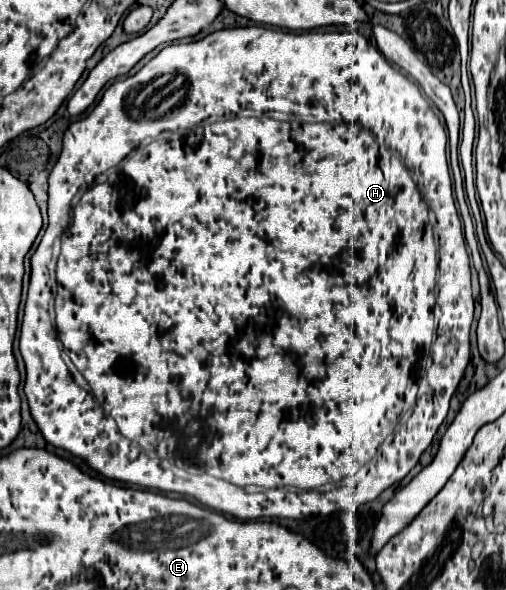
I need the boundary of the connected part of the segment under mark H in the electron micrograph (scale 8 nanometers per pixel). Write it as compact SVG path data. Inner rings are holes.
M244 27L244 29L222 29L222 31L214 31L214 33L210 33L210 35L206 35L206 37L204 37L204 39L198 39L198 41L190 41L190 43L172 43L172 45L168 45L168 47L164 47L164 49L162 49L162 51L160 51L160 53L158 53L158 55L156 55L156 57L152 57L152 59L150 59L150 61L148 61L148 63L146 63L146 65L144 65L144 67L142 67L142 69L140 69L140 71L138 71L138 73L136 73L136 75L132 75L132 77L128 77L128 79L122 79L122 81L114 81L114 83L112 83L112 85L110 85L110 87L108 87L108 89L106 89L106 91L104 91L104 95L102 95L102 99L100 99L100 101L98 101L98 105L96 105L96 107L94 107L94 109L92 109L92 113L90 113L90 115L88 115L88 117L84 117L84 119L82 119L82 121L76 121L76 123L72 123L72 125L70 125L70 127L68 127L68 129L66 129L66 133L64 133L64 143L62 143L62 153L60 153L60 157L58 157L58 161L56 161L56 165L54 165L54 169L52 169L52 173L50 173L50 175L49 175L49 178L48 178L48 227L46 227L46 233L44 233L44 237L42 237L42 241L40 241L40 245L38 245L38 247L36 247L36 251L34 251L34 255L32 255L32 259L30 259L30 263L32 263L32 277L30 277L30 287L28 287L28 297L26 297L26 305L24 305L24 317L22 317L22 327L20 327L20 333L22 333L22 335L20 335L20 351L22 351L22 357L24 357L24 363L26 363L26 385L24 385L24 393L26 393L26 397L28 397L28 403L30 403L30 413L32 413L32 417L34 417L34 421L36 421L36 425L38 425L38 429L40 429L40 431L42 431L42 435L44 435L44 439L46 439L46 441L48 441L48 443L52 443L52 445L54 445L54 447L60 447L60 449L66 449L66 451L70 451L70 453L72 453L72 455L76 455L76 457L82 457L82 459L86 459L86 461L88 461L88 463L90 463L90 467L92 467L92 469L96 469L96 471L98 471L98 473L102 473L102 475L106 475L106 477L108 477L108 479L118 479L118 481L126 481L126 483L132 483L132 485L142 485L142 487L148 487L148 489L160 489L160 491L174 491L174 493L176 493L176 494L179 494L179 495L181 495L181 496L183 496L183 497L186 497L186 498L191 498L191 499L194 499L194 498L195 498L195 500L196 500L196 502L198 502L198 503L202 503L202 505L206 505L206 507L210 507L210 509L216 509L216 511L222 511L222 513L230 513L230 515L234 515L234 517L238 517L238 519L244 519L244 521L248 521L248 519L258 519L258 517L272 517L272 519L304 519L304 517L310 517L310 515L323 515L323 516L325 516L325 515L329 515L329 514L333 514L333 513L339 513L339 512L340 512L340 509L341 509L341 510L342 510L342 511L351 511L351 512L356 512L356 511L357 511L357 510L358 510L358 507L359 507L359 506L360 506L360 505L362 505L362 504L364 504L364 503L367 503L367 502L369 502L369 501L372 501L372 500L374 500L374 499L376 499L376 498L377 498L377 497L378 497L378 496L379 496L379 495L380 495L380 493L382 493L382 491L384 491L384 489L386 489L386 487L390 487L390 485L394 485L394 483L396 483L396 481L400 481L400 479L404 479L404 477L406 477L406 475L408 475L408 471L410 471L410 469L412 469L412 467L414 467L414 465L416 465L416 463L418 463L418 459L420 459L420 455L422 455L422 453L424 453L424 451L426 451L426 447L428 447L428 445L430 445L430 443L432 443L432 439L434 439L434 435L436 435L436 431L438 431L438 427L440 427L440 425L442 425L442 421L444 421L444 417L446 417L446 413L448 413L448 407L450 407L450 397L452 397L452 393L454 393L454 391L456 391L456 387L458 387L458 383L460 383L460 379L462 379L462 375L464 375L464 369L466 369L466 365L468 365L468 364L469 364L469 362L470 362L470 323L472 323L472 317L474 317L474 298L473 298L473 296L472 296L472 287L471 287L471 271L470 271L470 269L471 269L471 264L472 264L472 265L473 265L473 267L474 267L474 263L472 263L472 253L470 253L470 247L468 247L468 243L466 243L466 231L464 231L464 225L462 225L462 223L460 223L460 219L461 219L461 222L462 222L462 215L461 215L461 213L460 213L460 203L458 203L458 205L459 205L459 217L458 217L458 213L456 213L456 205L455 205L455 199L454 199L454 195L453 195L453 190L452 190L452 178L451 178L451 175L450 175L450 171L448 171L448 161L447 161L447 156L446 156L446 143L448 143L448 135L446 135L446 130L445 130L445 128L444 128L444 126L443 126L443 125L440 125L440 121L438 121L438 117L436 117L436 115L434 115L434 111L432 111L432 109L430 109L430 105L428 105L428 101L426 101L426 97L424 97L424 95L422 95L422 91L420 91L420 87L418 87L418 85L416 85L416 83L412 83L412 81L410 81L410 79L406 79L406 77L404 77L404 75L402 75L402 73L400 73L400 71L398 71L398 69L394 69L394 67L392 67L392 65L390 65L390 63L388 63L388 61L386 61L386 59L384 59L384 57L382 57L382 53L380 53L380 51L378 51L378 49L376 49L376 47L374 47L374 45L372 45L372 43L370 43L370 41L368 41L368 39L366 39L366 37L364 37L364 35L360 35L360 33L356 33L356 31L342 31L342 32L323 32L323 31L316 31L316 30L315 30L315 31L305 31L305 32L294 32L294 31L274 31L274 29L264 29L264 27ZM269 111L274 111L274 119L272 119L272 117L264 117L264 115L266 115L266 113L267 113L267 112L269 112ZM306 115L308 115L308 117L310 117L310 123L302 123L302 121L300 121L300 119L294 119L294 117L306 117ZM148 133L150 133L150 135L152 135L152 139L154 139L154 141L150 141L150 143L148 143L148 145L144 145L144 147L140 147L140 141L144 141L144 139L146 139L146 137L148 137ZM132 151L134 151L134 155L132 155L132 157L128 157L128 159L126 159L126 163L124 163L124 165L122 165L122 167L118 167L118 165L120 165L120 161L122 161L122 159L124 159L124 157L126 157L126 155L130 155L130 153L132 153ZM112 167L116 167L116 171L114 171L114 173L110 173L110 175L108 175L108 179L106 179L106 181L104 181L104 183L98 183L98 177L100 177L100 175L104 175L104 173L106 173L106 171L108 171L108 169L112 169ZM400 181L406 181L406 182L405 182L405 183L407 183L407 182L408 182L408 181L414 181L414 182L413 182L413 183L412 183L412 185L410 185L410 188L403 188L403 187L402 187L402 188L401 188L401 189L410 189L410 195L412 195L412 203L414 203L414 205L416 205L416 207L414 207L414 205L410 205L410 209L408 209L408 207L406 207L406 219L408 219L408 221L406 221L406 223L404 223L404 217L400 217L400 209L396 209L396 189L400 189ZM80 189L84 189L84 191L86 191L86 193L84 193L84 197L82 197L82 198L81 198L81 200L80 200L80 202L79 202L79 203L78 203L78 204L77 204L77 205L76 205L76 206L75 206L75 207L74 207L74 210L73 210L73 212L72 212L72 213L70 213L70 209L72 209L72 199L74 199L74 195L76 195L76 193L78 193L78 191L80 191ZM430 209L432 209L432 210L431 210L431 211L434 211L434 214L435 214L435 215L436 215L436 221L437 221L437 223L436 223L436 222L435 222L435 227L434 227L434 226L433 226L433 225L432 225L432 224L431 224L431 223L430 223L430 221L428 221L428 211L430 211ZM60 235L62 235L62 237L61 237L61 252L60 252L60 255L59 255L59 257L58 257L58 267L56 267L56 263L54 263L54 259L52 259L52 257L53 257L53 254L52 254L52 253L53 253L53 251L52 251L52 248L53 248L53 245L54 245L54 241L56 241L56 239L58 239L58 237L60 237ZM62 345L64 345L64 351L66 351L66 353L68 353L68 355L70 355L70 359L72 359L72 363L74 363L74 365L76 365L76 367L78 367L78 371L80 371L80 373L82 373L82 375L84 375L84 379L86 379L86 381L88 381L88 385L90 385L90 391L86 391L86 389L82 389L82 387L80 387L80 385L78 385L78 383L76 383L76 381L74 381L74 377L72 377L72 375L70 375L70 371L68 371L68 368L67 368L67 366L66 366L66 363L64 363L64 361L62 361ZM184 467L191 467L191 472L188 472L188 471L184 471ZM286 485L294 485L294 487L298 487L298 489L272 489L272 487L286 487Z

